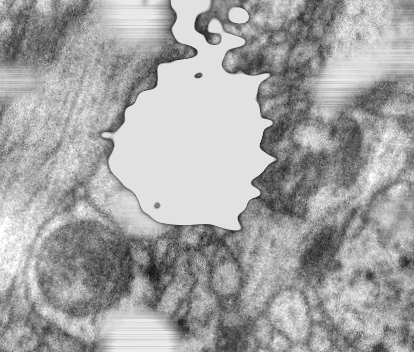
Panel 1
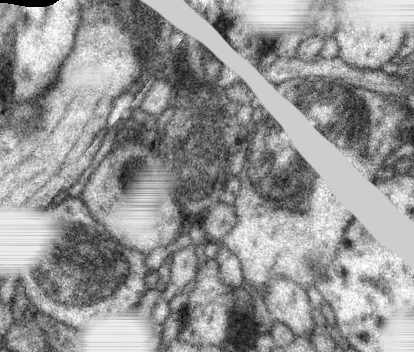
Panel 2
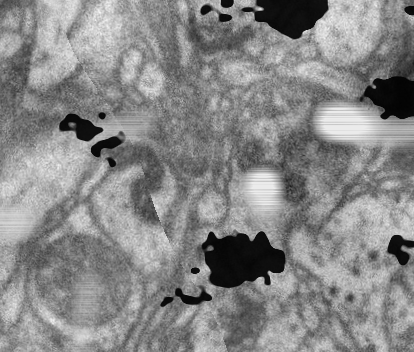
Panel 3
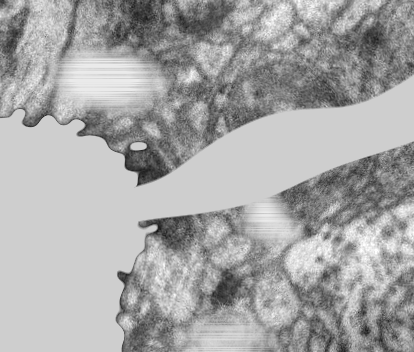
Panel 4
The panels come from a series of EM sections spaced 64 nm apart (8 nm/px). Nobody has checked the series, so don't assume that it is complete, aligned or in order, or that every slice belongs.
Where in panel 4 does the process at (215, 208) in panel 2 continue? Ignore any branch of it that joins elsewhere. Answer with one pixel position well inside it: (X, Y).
(238, 248)

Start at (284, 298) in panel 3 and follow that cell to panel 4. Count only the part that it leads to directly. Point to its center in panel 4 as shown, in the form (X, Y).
(276, 302)

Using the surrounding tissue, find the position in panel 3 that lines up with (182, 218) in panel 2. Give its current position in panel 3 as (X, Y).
(177, 189)

